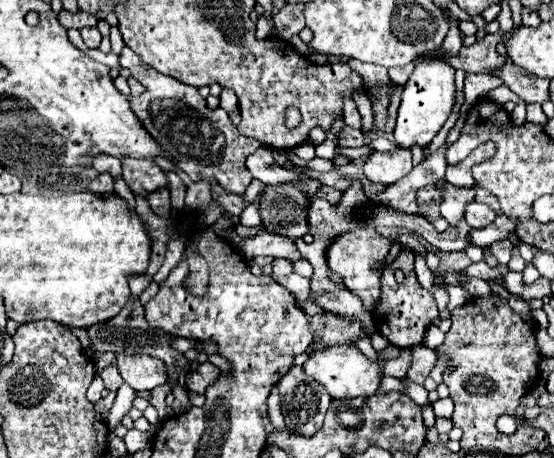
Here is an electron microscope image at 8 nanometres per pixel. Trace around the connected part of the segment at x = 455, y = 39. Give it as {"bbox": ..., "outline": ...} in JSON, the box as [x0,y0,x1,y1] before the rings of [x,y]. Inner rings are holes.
{"bbox":[436,16,462,54],"outline":[[[450,16],[454,22],[452,22],[452,26],[450,26],[450,32],[448,32],[448,36],[444,38],[444,44],[436,50],[436,52],[440,52],[440,50],[444,50],[444,52],[450,52],[450,54],[456,54],[458,50],[460,50],[460,46],[462,46],[462,34],[460,34],[460,30],[458,30],[458,20],[454,18],[454,16]]]}

